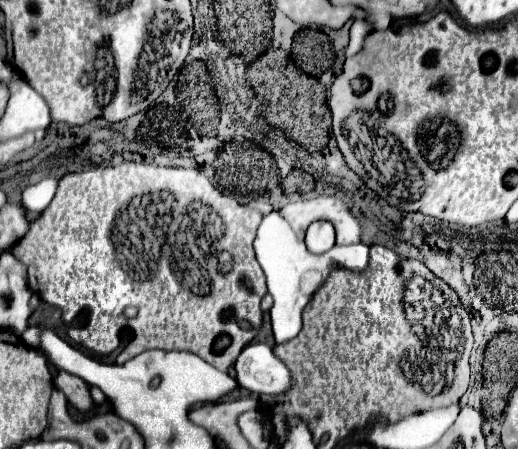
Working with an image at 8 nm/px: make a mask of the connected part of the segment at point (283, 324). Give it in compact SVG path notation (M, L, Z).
M270 212L264 216L256 240L254 240L256 258L266 274L268 280L268 292L274 300L274 306L270 310L272 316L272 330L276 344L284 344L300 332L302 326L302 308L308 304L314 290L326 280L326 276L334 268L350 268L350 270L364 270L368 266L368 246L366 244L352 244L352 246L334 246L332 250L324 254L312 254L308 252L304 240L300 240L290 224L278 214Z

